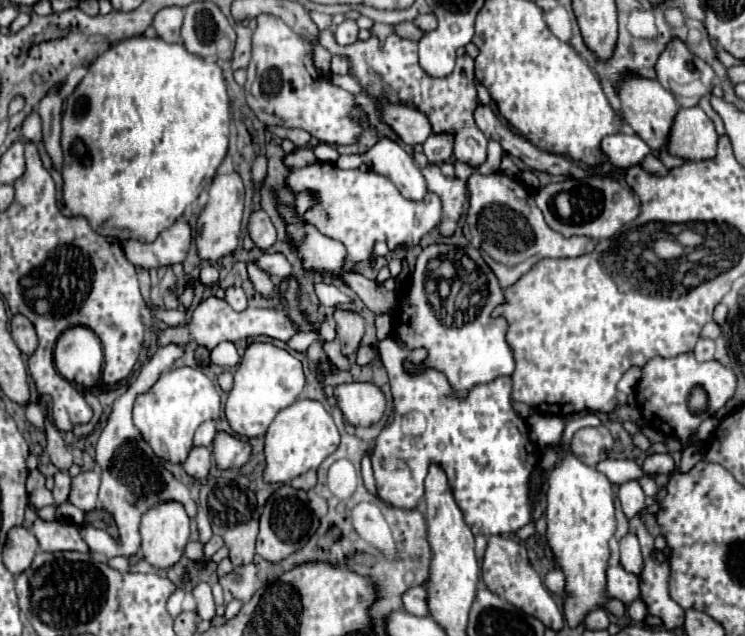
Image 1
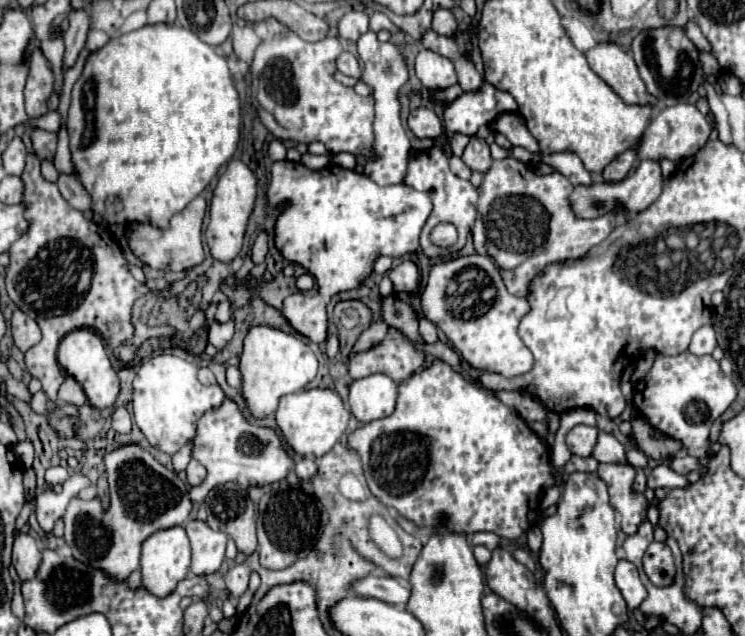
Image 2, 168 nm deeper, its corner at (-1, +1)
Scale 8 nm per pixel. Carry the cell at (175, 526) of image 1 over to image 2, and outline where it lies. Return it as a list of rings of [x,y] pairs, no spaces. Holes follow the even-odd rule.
[[[175,526],[169,530],[155,532],[143,542],[143,554],[141,554],[143,588],[147,592],[153,592],[153,596],[169,596],[169,592],[173,592],[173,588],[183,578],[187,578],[189,564],[191,564],[191,548],[189,548],[189,538],[185,534],[185,528]]]

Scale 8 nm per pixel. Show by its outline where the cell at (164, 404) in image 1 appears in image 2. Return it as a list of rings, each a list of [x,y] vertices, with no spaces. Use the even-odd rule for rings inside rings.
[[[153,356],[141,364],[133,380],[133,420],[151,446],[175,454],[195,434],[197,418],[223,402],[221,386],[203,386],[197,378],[197,366],[177,356]]]

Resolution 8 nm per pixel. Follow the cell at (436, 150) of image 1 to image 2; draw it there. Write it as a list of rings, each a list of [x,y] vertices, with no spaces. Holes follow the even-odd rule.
[[[483,82],[477,92],[463,92],[445,106],[445,130],[475,136],[479,126],[493,124],[499,116],[517,112],[517,102],[509,92]]]

